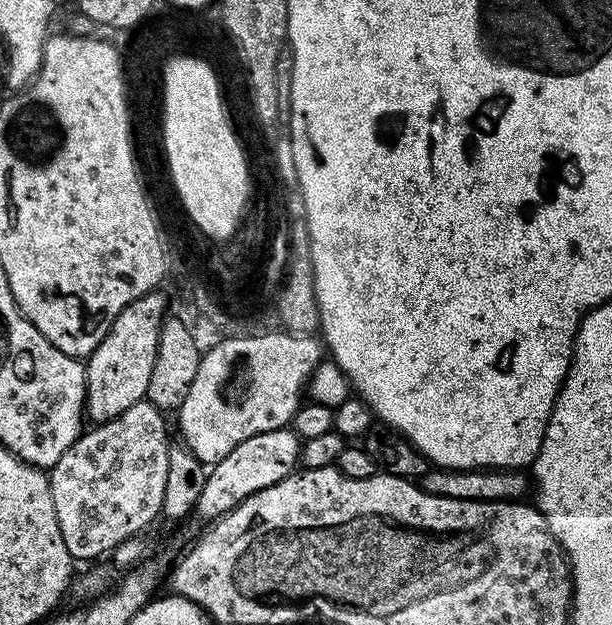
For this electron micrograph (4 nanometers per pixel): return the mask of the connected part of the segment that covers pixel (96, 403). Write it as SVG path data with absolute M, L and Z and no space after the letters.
M153 290L142 298L130 302L130 306L126 306L122 310L122 314L118 314L118 318L114 318L106 338L102 338L100 345L92 351L91 356L87 357L84 369L84 377L86 378L84 406L87 419L93 425L104 424L107 420L118 418L118 414L122 414L122 410L130 410L130 406L134 406L139 400L147 397L150 374L154 371L154 358L158 354L160 328L164 325L166 313L170 308L170 300L168 302L162 293L163 291Z

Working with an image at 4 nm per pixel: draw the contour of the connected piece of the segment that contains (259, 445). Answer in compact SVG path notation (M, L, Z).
M288 428L252 435L240 442L225 458L211 467L202 494L196 503L197 515L219 518L236 508L250 494L284 480L293 473L299 463L301 445L299 436Z

